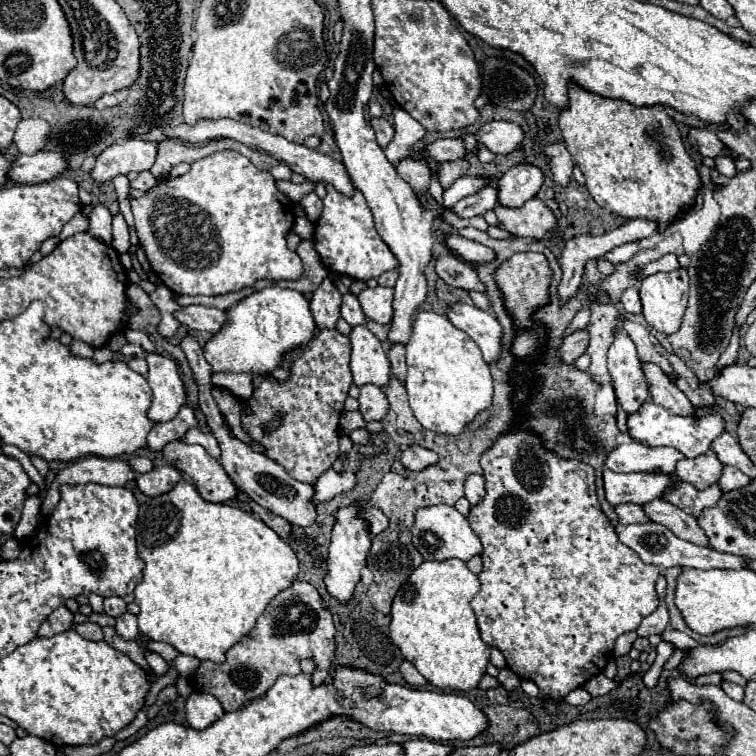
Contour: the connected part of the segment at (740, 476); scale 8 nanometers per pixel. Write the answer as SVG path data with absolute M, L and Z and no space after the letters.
M724 467L722 477L720 477L720 481L718 481L718 485L720 485L722 491L742 489L742 487L746 487L748 483L750 483L750 477L744 475L744 473L742 473L740 469L736 469L736 467Z

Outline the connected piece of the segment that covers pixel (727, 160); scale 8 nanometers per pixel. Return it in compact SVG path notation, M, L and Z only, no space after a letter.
M716 157L716 169L722 173L722 175L726 175L726 177L734 177L738 171L736 171L736 167L734 167L734 159L732 157Z

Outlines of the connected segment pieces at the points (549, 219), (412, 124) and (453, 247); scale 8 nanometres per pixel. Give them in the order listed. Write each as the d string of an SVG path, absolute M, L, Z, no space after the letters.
M538 197L526 201L522 207L504 207L496 205L494 213L504 229L508 229L516 237L532 237L532 239L542 239L550 229L556 227L556 215L544 201Z
M394 107L394 129L394 139L388 149L384 149L390 163L396 163L410 155L410 149L426 135L426 129L400 107Z
M452 233L448 239L446 239L446 245L450 251L458 253L464 261L468 263L484 263L484 261L492 261L494 259L494 251L480 245L480 243L474 243L474 241L468 241L464 237L460 237L458 233Z

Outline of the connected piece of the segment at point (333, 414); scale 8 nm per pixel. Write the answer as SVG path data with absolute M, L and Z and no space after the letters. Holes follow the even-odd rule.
M324 329L314 335L314 339L304 347L304 351L292 361L290 377L286 381L262 381L250 399L242 401L242 429L250 435L252 441L264 447L264 455L272 461L280 463L290 477L302 483L316 483L320 473L328 471L338 457L338 441L340 441L340 415L344 411L344 401L348 397L348 389L352 385L350 371L350 337L338 333L336 329ZM272 419L280 419L278 429L264 431L266 423Z

